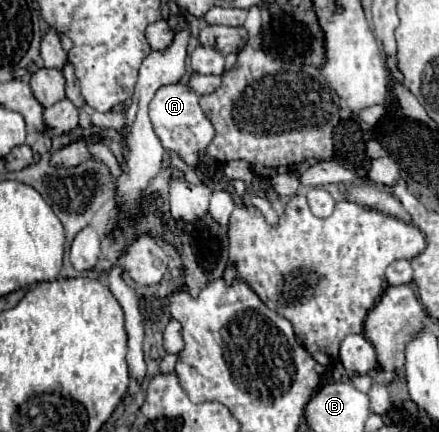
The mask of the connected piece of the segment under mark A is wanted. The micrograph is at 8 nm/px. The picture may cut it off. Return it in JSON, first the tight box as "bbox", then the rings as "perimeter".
{"bbox":[149,84,215,168],"perimeter":[[[187,84],[161,86],[149,104],[149,118],[161,144],[165,148],[175,150],[191,168],[195,168],[199,158],[205,156],[205,148],[215,134],[215,128],[211,126],[209,118],[199,108],[197,94]]]}

